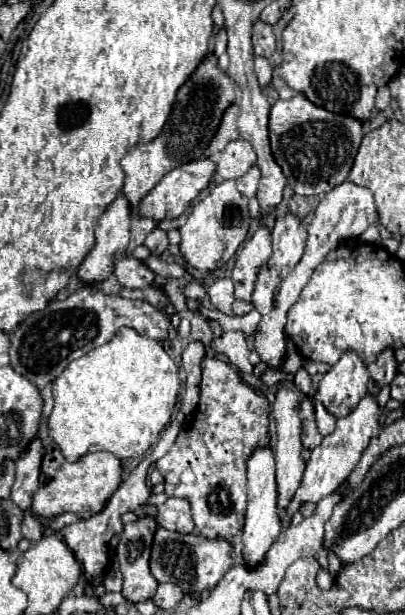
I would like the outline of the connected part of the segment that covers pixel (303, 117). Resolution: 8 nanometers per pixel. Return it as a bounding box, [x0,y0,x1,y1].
[268,93,364,195]

